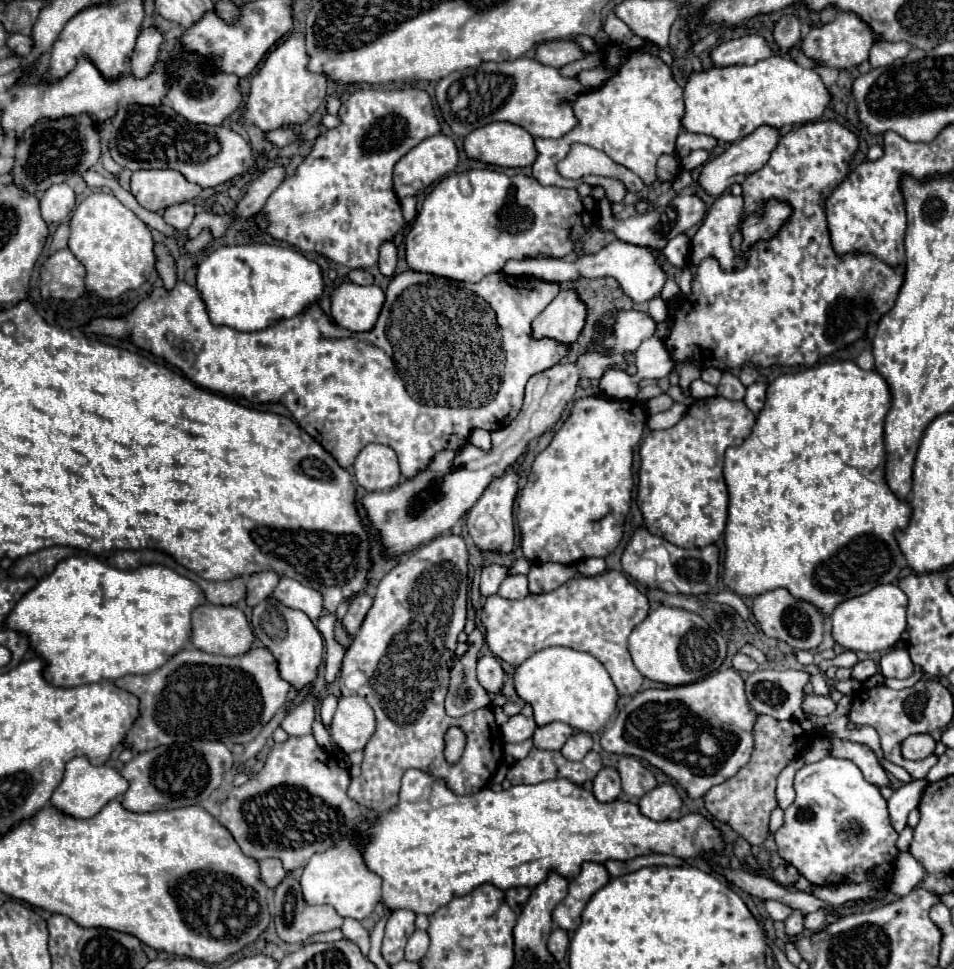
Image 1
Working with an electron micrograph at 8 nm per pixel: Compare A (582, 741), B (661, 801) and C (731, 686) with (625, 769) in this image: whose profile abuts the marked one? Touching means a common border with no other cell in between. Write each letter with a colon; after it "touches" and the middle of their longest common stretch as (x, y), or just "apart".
A: apart
B: touches (647, 791)
C: touches (636, 758)

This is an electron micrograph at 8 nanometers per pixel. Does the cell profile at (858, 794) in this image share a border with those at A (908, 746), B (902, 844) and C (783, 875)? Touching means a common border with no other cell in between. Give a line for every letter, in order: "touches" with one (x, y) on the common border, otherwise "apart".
A: apart
B: touches (896, 842)
C: touches (794, 867)

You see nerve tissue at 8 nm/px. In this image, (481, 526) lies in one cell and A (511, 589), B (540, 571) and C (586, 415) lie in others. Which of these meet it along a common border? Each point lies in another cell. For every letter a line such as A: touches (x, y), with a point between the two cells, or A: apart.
A: apart
B: apart
C: touches (515, 522)

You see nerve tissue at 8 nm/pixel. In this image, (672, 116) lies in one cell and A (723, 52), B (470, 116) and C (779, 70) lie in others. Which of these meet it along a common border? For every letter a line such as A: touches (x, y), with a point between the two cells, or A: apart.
A: apart
B: touches (573, 115)
C: touches (684, 107)

